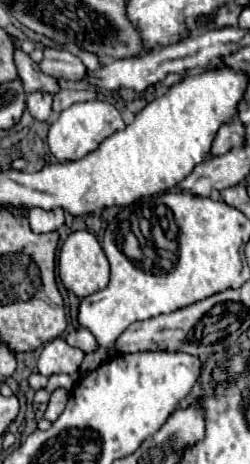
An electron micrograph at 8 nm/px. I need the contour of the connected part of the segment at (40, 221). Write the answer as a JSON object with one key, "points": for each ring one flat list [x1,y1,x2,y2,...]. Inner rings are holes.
{"points":[[32,207,28,211,28,219,30,219,30,227,32,227,34,233,56,231,60,225,64,225,64,209,44,211,44,209]]}

